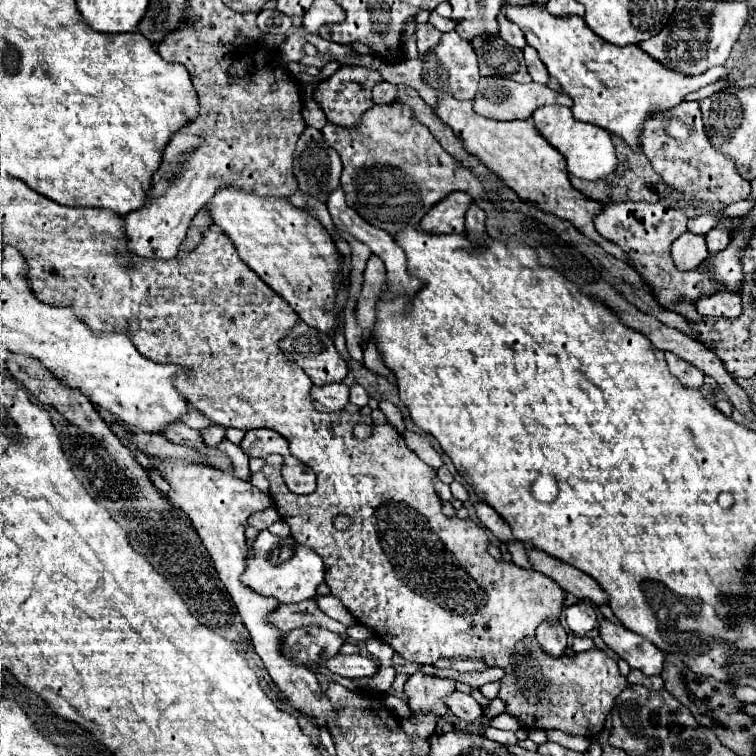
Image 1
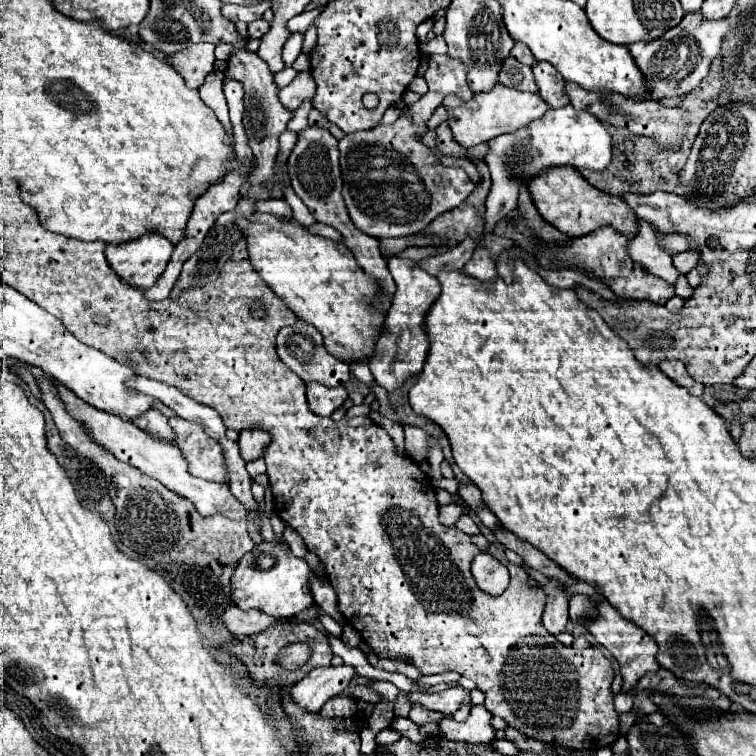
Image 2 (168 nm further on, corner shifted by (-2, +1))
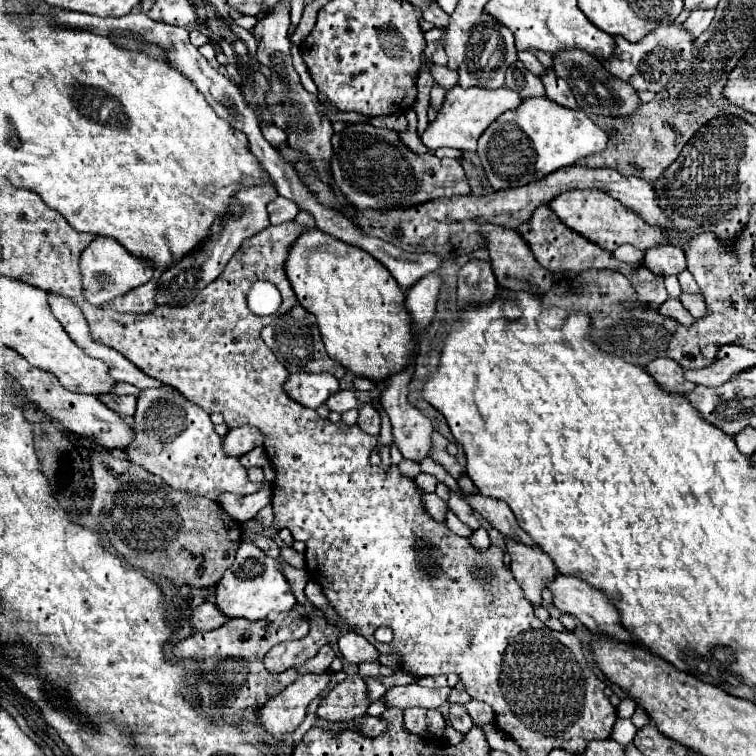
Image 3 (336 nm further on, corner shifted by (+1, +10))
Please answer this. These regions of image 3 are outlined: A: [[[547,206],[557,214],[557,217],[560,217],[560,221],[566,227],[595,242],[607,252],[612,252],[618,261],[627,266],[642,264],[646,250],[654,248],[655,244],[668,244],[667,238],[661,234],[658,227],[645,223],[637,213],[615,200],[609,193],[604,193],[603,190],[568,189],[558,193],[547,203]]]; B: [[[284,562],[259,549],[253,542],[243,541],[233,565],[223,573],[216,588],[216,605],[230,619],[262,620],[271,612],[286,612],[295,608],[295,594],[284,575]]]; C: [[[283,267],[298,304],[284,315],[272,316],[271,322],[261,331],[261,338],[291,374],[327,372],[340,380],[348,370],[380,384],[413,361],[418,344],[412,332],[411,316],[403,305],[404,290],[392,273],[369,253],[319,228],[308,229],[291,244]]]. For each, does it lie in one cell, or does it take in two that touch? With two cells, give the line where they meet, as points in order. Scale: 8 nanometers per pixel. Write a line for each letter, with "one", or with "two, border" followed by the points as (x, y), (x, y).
A: two, border (645, 250), (630, 243), (623, 243), (612, 252)
B: one
C: two, border (298, 304), (315, 317), (326, 352), (346, 369)

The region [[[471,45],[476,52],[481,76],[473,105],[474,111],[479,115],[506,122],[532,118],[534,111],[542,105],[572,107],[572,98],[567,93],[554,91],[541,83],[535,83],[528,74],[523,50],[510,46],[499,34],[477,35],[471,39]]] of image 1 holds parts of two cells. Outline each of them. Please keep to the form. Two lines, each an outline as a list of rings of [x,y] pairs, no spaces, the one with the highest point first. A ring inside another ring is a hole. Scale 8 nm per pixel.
[[[499,34],[477,35],[471,39],[481,77],[497,76],[520,83],[533,79],[528,74],[523,50],[504,42]]]
[[[487,76],[479,79],[473,106],[474,111],[483,117],[506,122],[532,118],[538,107],[548,104],[571,108],[573,102],[567,93],[554,91],[541,83],[535,83],[534,80],[529,83],[520,83],[512,79]]]

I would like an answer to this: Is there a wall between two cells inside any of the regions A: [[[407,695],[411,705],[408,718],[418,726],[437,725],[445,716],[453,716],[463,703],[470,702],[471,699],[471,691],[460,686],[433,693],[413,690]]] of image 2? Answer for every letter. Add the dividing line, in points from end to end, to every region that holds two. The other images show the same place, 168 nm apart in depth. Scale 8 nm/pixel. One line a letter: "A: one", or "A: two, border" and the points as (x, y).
A: two, border (411, 706), (419, 704), (427, 710), (440, 712), (444, 717)

